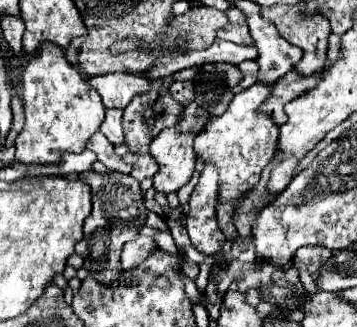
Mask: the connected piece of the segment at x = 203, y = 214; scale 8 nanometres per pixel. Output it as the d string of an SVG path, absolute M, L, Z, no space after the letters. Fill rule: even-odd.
M205 164L199 184L195 186L189 206L191 212L185 216L185 226L191 236L191 244L201 254L215 254L225 244L225 236L217 226L217 182L219 174L213 164Z

